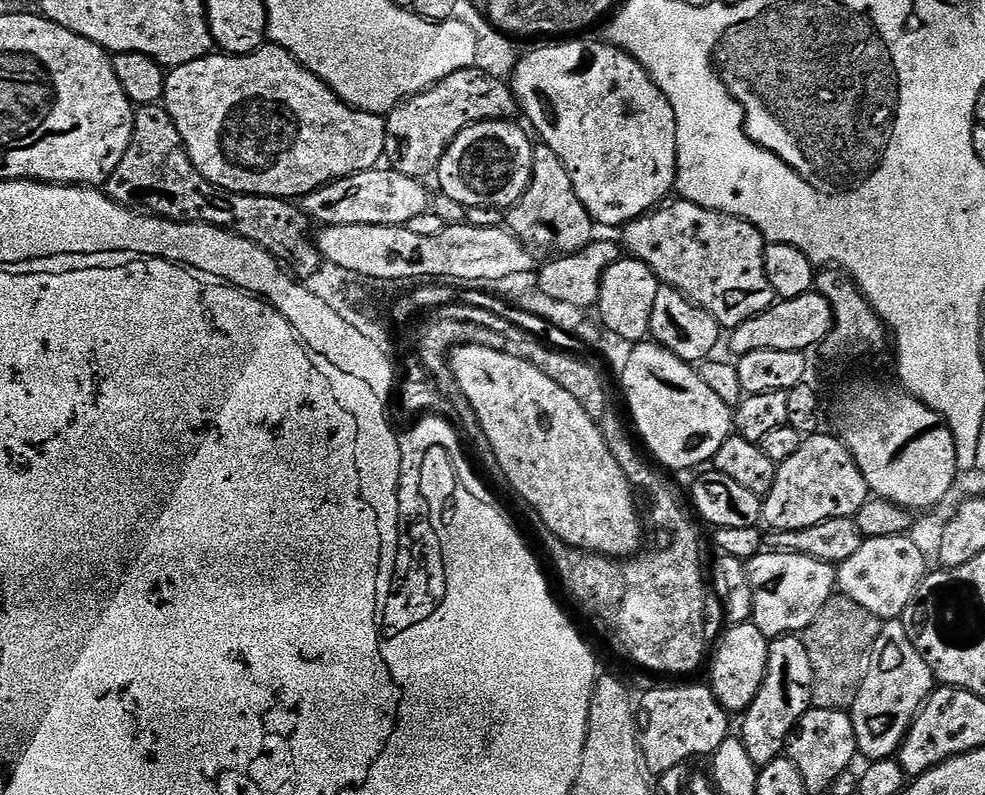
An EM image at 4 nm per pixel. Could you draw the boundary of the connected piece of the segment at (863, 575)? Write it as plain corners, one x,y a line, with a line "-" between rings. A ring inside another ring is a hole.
911,535
887,536
886,538
867,538
851,558
846,558
836,569
837,585
843,595
850,597
858,605
877,616
883,622
903,617
912,606
912,599
918,586
924,581
930,571
924,552
911,540

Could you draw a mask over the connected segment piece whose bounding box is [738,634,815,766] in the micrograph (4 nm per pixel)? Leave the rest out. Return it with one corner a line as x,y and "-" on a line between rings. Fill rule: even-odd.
796,634
782,635
768,645
766,678
748,709
742,713
744,720
738,729
740,741
746,746
750,758
757,766
774,762
785,755
792,731
812,705
812,684
815,682
809,651

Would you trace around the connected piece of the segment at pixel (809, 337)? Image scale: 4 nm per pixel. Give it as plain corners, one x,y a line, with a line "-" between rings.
813,290
792,300
781,299
762,314
731,329
732,348
737,357
760,350
786,350
807,353
815,344
823,345
832,330
832,307
819,292

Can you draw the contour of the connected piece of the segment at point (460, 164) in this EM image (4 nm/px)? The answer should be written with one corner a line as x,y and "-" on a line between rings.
491,118
462,130
446,150
438,171
445,198
464,208
515,209
532,184
536,153
529,129
521,124

